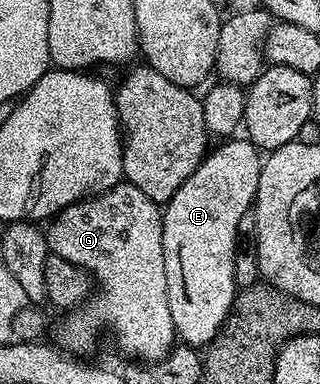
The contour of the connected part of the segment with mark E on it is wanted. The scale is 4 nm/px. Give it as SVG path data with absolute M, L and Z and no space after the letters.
M235 136L224 142L227 142L224 146L216 150L214 147L208 153L193 176L189 176L189 180L185 180L185 184L181 184L181 188L177 188L175 195L165 203L163 210L163 251L169 313L173 315L173 328L178 341L196 348L206 347L214 340L235 303L235 241L240 241L241 216L252 209L259 183L259 147L243 136Z

